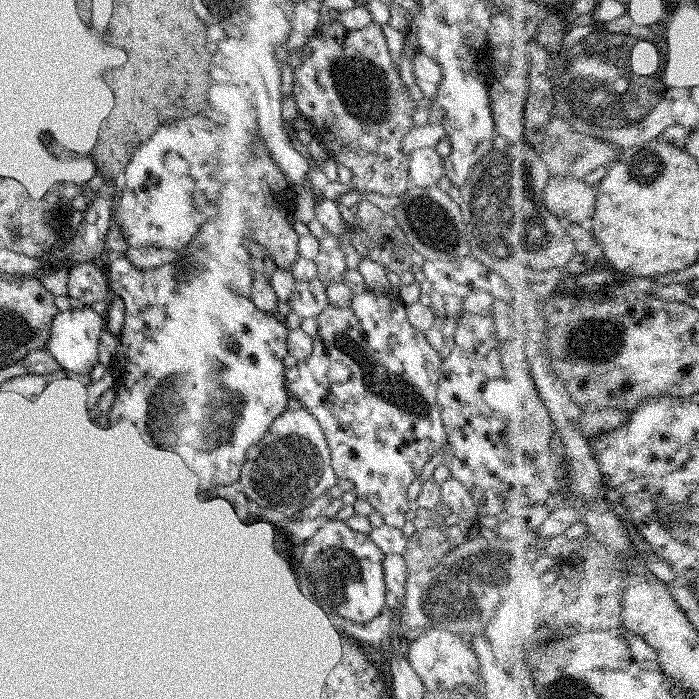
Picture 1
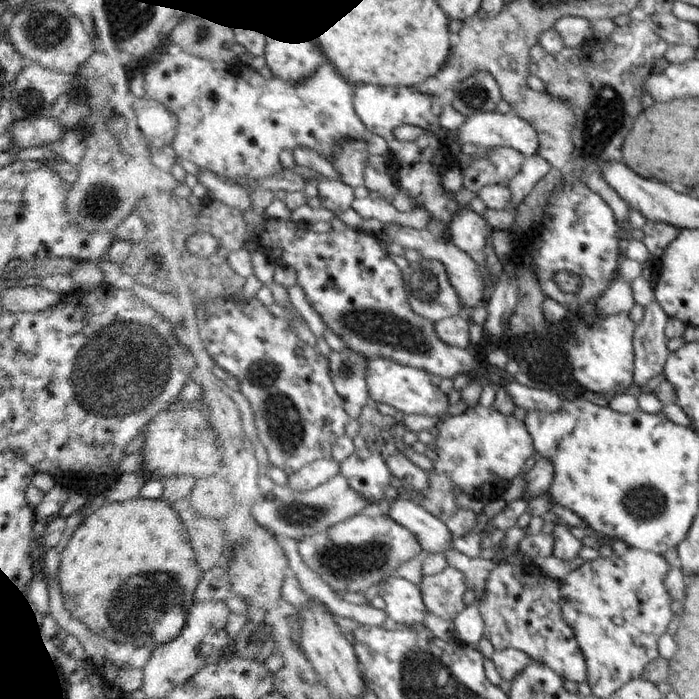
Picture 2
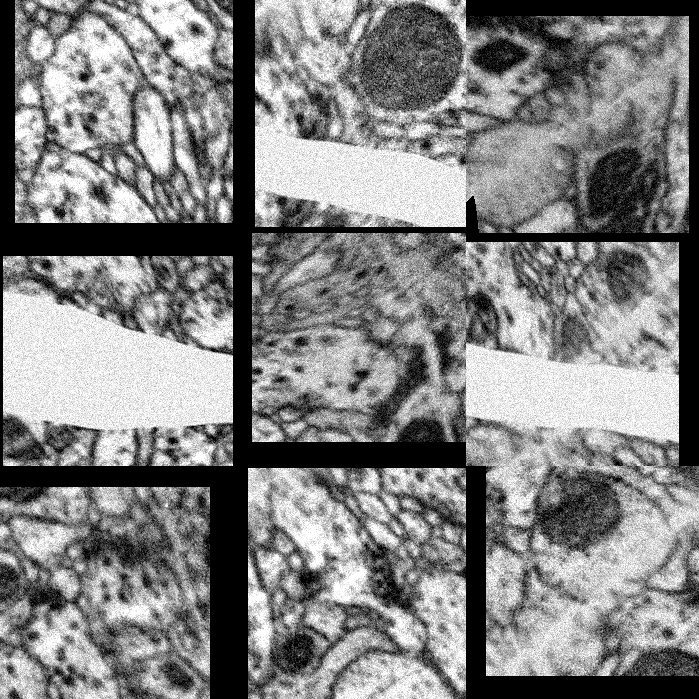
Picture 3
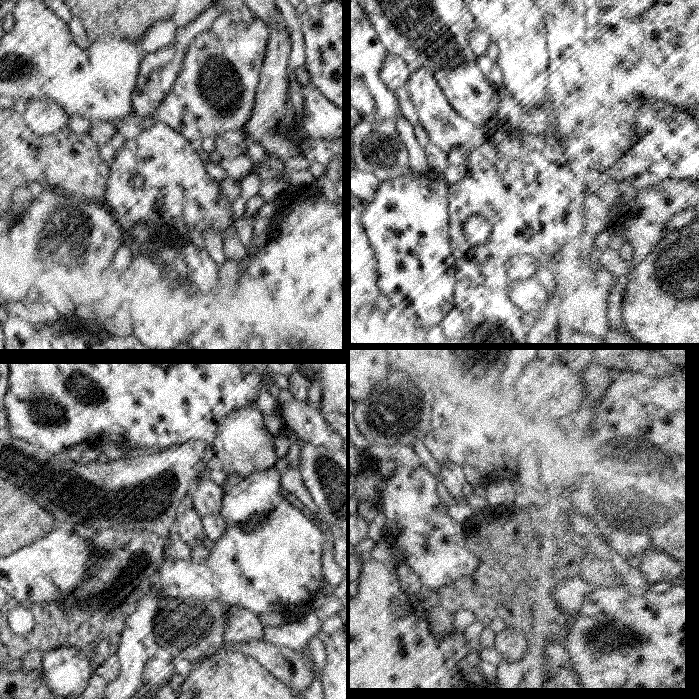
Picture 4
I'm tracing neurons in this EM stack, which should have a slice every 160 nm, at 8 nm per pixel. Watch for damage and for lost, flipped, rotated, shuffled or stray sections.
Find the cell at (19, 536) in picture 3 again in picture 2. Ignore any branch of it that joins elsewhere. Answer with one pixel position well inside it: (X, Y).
(404, 603)

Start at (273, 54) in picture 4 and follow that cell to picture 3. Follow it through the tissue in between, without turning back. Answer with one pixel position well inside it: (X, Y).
(154, 139)

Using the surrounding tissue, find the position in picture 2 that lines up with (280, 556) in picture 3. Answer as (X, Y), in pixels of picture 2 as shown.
(499, 184)

